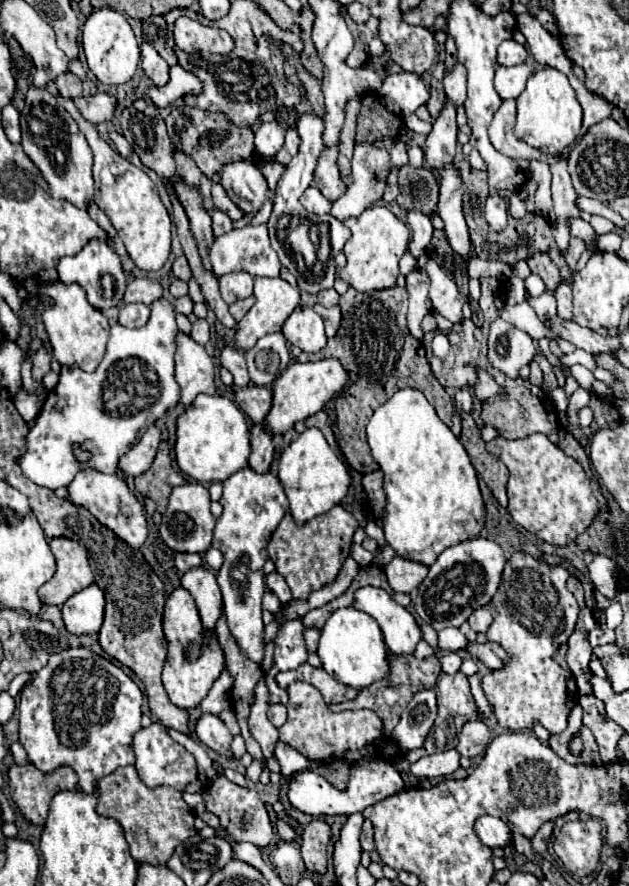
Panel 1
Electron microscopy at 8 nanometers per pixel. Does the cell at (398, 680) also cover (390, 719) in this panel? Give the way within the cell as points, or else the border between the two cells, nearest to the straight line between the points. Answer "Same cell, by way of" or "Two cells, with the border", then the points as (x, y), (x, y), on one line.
Same cell, by way of (381, 686), (381, 701)

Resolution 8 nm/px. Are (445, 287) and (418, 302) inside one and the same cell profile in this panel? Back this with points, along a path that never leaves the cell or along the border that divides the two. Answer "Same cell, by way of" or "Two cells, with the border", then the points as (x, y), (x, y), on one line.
Two cells, with the border (419, 267), (425, 270), (425, 272), (427, 272), (430, 278), (429, 294), (430, 301), (432, 301), (433, 310)

